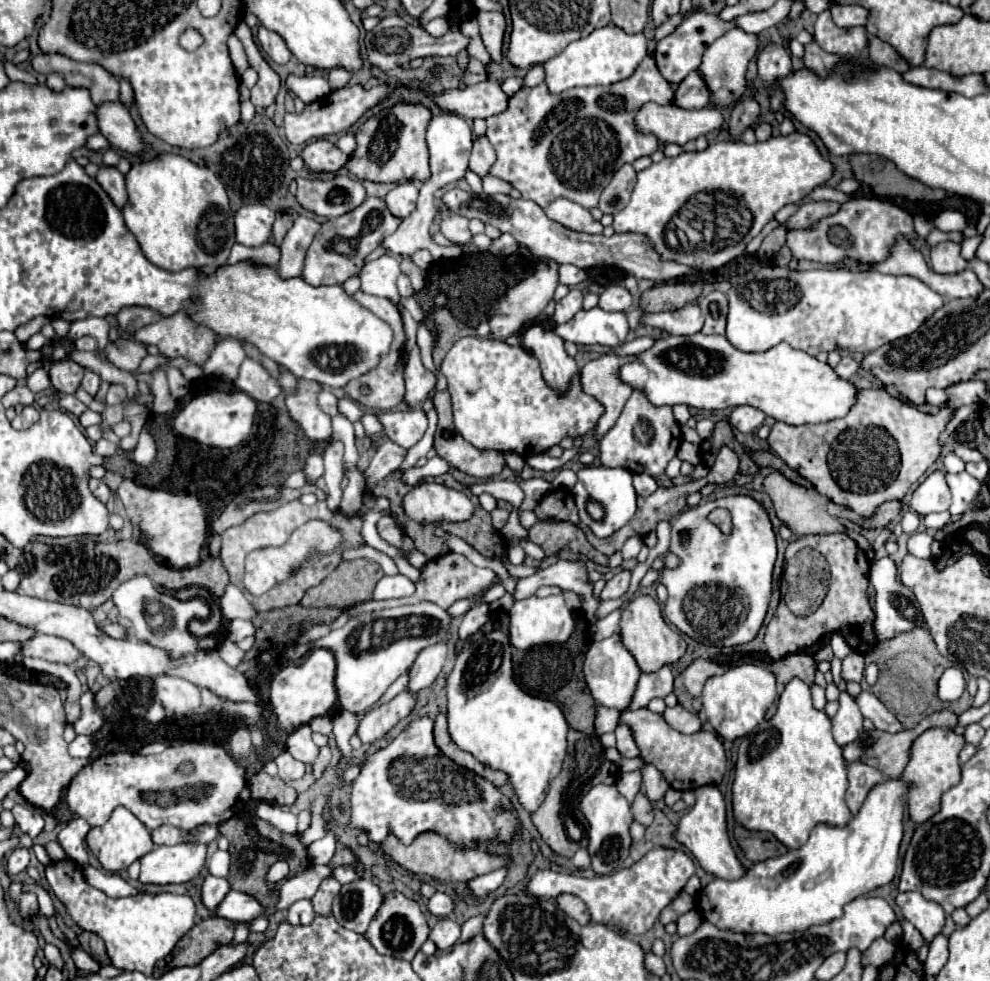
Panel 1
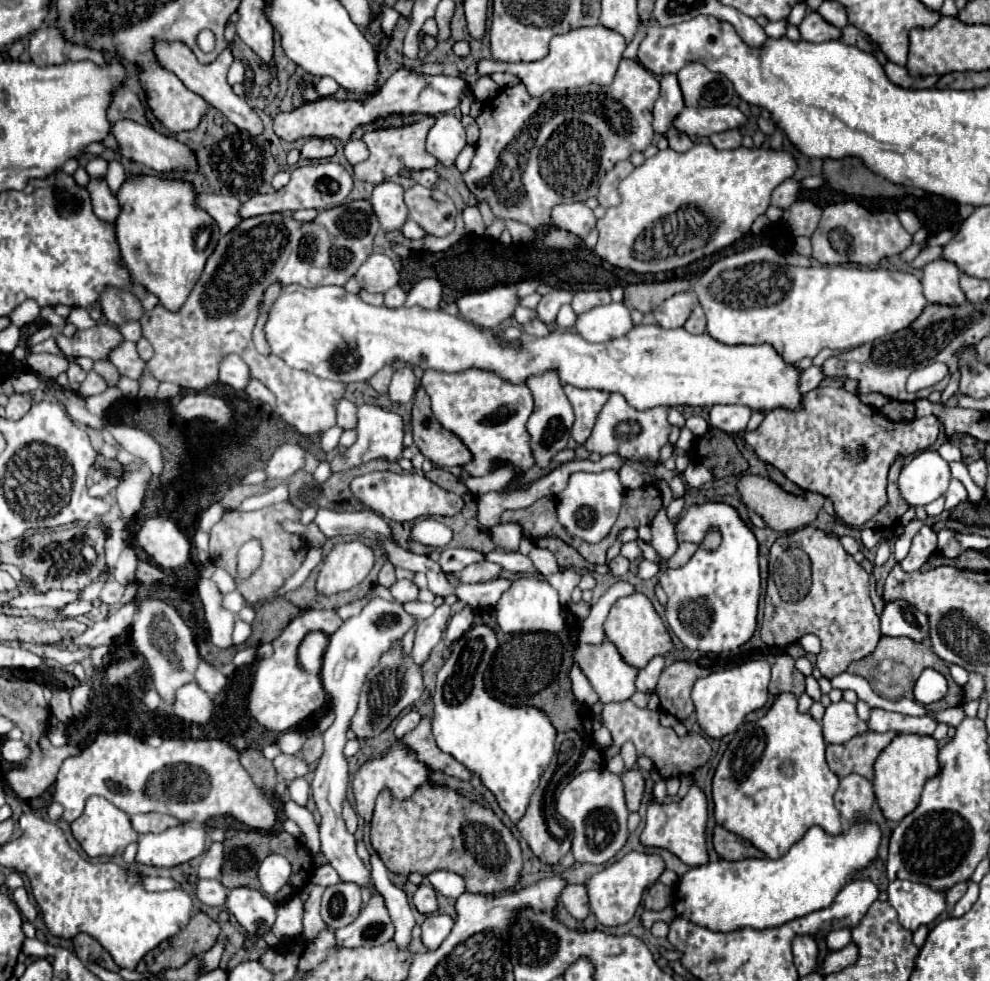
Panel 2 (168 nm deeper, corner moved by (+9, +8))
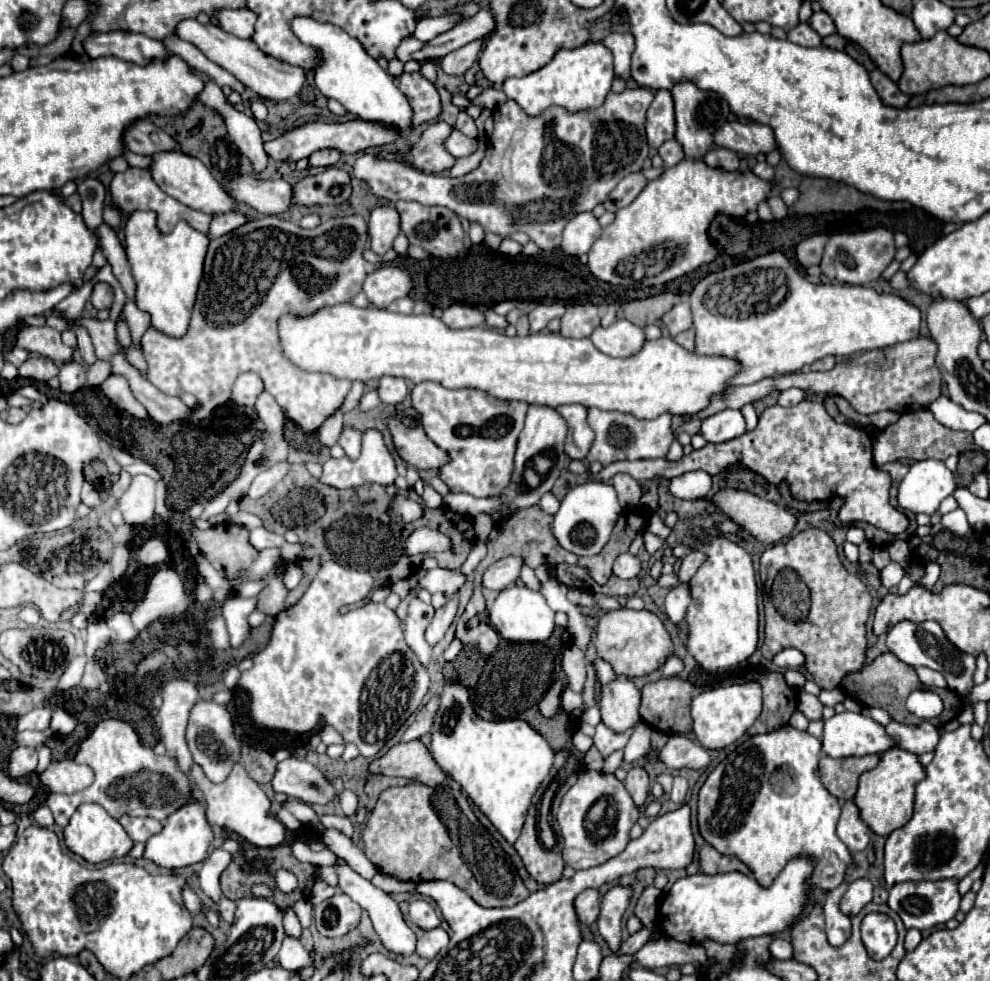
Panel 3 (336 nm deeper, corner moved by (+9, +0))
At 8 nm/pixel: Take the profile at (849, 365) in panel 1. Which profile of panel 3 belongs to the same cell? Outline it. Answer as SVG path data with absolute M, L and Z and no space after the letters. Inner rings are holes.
M793 387L793 389L787 389L787 391L781 393L781 397L779 397L779 405L783 405L783 407L791 407L791 405L797 405L799 401L803 401L803 399L805 399L805 391L799 389L799 387Z

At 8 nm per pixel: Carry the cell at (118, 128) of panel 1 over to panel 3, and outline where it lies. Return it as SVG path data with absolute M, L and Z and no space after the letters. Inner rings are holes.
M159 151L159 153L153 153L151 155L151 165L149 165L149 173L151 177L155 179L155 183L171 197L179 199L181 203L193 207L193 209L199 209L199 211L205 211L205 213L225 213L225 211L231 211L235 209L231 197L221 189L221 185L213 179L213 175L209 173L209 169L197 159L197 157L191 157L183 151Z

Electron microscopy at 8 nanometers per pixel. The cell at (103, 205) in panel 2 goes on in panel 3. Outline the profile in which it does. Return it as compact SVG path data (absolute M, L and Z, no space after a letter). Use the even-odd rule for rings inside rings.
M101 223L97 227L97 235L101 241L101 251L107 259L107 263L113 267L113 275L119 279L127 299L133 301L135 299L135 281L133 281L133 275L131 275L131 269L127 263L127 255L125 255L119 235L107 223Z

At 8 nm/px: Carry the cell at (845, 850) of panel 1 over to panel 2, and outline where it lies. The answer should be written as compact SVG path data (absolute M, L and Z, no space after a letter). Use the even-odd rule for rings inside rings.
M869 821L853 823L847 833L835 837L827 835L821 827L811 827L781 859L719 859L689 869L675 885L673 909L677 917L689 919L711 931L779 927L829 907L849 881L849 875L867 867L877 857L879 841L881 831Z

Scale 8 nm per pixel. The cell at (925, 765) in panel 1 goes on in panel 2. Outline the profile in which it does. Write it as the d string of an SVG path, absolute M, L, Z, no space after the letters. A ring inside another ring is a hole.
M897 735L873 765L873 791L881 813L889 821L901 821L909 815L921 797L921 789L927 779L937 775L937 741L925 735Z

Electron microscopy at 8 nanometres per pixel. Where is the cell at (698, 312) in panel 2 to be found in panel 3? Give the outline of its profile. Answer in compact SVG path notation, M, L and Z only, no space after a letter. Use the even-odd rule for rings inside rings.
M691 327L691 329L683 331L681 335L677 335L677 337L675 337L675 341L677 341L677 343L681 343L685 349L693 351L693 349L695 349L695 329Z

